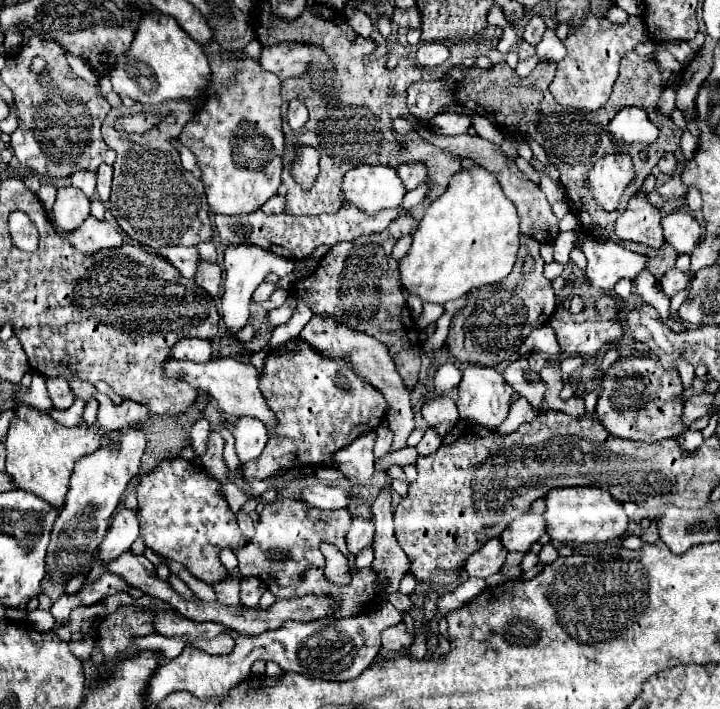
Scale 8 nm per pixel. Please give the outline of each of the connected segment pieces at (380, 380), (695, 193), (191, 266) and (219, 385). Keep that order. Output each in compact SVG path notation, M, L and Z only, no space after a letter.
M313 316L305 328L299 334L301 340L317 346L317 350L325 352L325 356L329 358L341 358L345 356L345 360L353 362L353 368L361 374L367 376L367 380L385 396L387 404L389 404L389 412L387 412L387 422L395 432L395 440L393 440L393 450L405 448L407 444L407 436L411 434L411 430L415 428L415 420L413 420L413 408L411 408L411 390L405 386L405 382L401 380L401 376L397 374L395 362L389 356L385 344L381 344L379 340L363 334L363 332L355 332L353 328L339 324L339 320L335 316Z
M687 186L687 206L693 212L701 210L701 194L699 194L699 190L695 186Z
M167 246L161 248L157 254L165 256L185 278L193 280L197 274L197 264L199 264L199 252L197 248L179 248L179 246Z
M217 358L217 360L209 360L205 364L193 364L193 362L169 362L165 368L167 376L173 378L185 378L189 384L193 384L193 388L201 388L205 392L209 392L209 396L213 396L219 402L219 408L227 414L233 416L251 416L257 418L265 424L269 434L275 434L279 422L273 414L273 410L269 408L263 392L259 390L259 372L253 364L243 364L235 358Z

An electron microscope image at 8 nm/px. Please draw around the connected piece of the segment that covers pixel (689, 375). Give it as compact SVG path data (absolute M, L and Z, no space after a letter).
M677 360L677 370L679 370L679 374L681 374L681 380L683 380L683 386L685 388L689 388L691 386L691 380L693 380L693 376L695 376L695 370L693 370L693 366L687 362L687 360Z

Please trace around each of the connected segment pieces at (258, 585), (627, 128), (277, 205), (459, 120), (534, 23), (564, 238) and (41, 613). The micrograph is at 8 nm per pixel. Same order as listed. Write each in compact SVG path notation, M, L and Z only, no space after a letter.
M241 578L241 602L247 608L255 608L261 594L267 590L267 584L261 578Z
M637 106L621 108L617 116L609 122L609 134L613 140L623 144L635 144L639 134L639 118L647 118L647 112Z
M281 194L271 196L271 198L261 206L261 210L263 210L263 212L269 212L269 214L273 214L273 212L281 212L283 208L285 208L285 196L281 196Z
M443 112L437 114L435 118L429 120L429 128L437 134L443 136L453 136L453 134L465 134L471 126L471 120L465 114L451 114L451 112Z
M531 16L531 20L529 20L527 26L525 26L523 40L529 42L529 44L539 44L539 42L541 42L541 36L543 36L545 30L547 30L547 26L545 26L543 16Z
M561 232L561 236L555 240L553 246L553 256L559 264L569 264L569 252L573 250L573 242L575 242L575 232Z
M36 609L28 614L28 620L31 627L40 632L54 630L55 620L48 611Z

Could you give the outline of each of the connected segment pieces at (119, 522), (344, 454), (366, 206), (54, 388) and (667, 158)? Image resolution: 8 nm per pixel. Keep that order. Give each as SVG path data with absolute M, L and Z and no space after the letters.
M121 508L105 534L99 558L101 560L117 558L119 554L131 548L137 536L139 536L139 508Z
M375 432L359 436L349 448L341 448L333 454L333 466L347 480L367 482L375 472L375 456L373 456Z
M363 164L343 176L343 204L351 204L369 216L399 208L403 196L405 188L401 188L401 180L397 180L393 168Z
M47 378L47 390L49 390L49 396L57 410L69 408L75 400L75 396L69 388L69 382L65 378Z
M669 152L669 154L663 154L661 158L659 158L659 170L661 172L665 172L665 174L671 174L673 170L675 170L675 164L677 164L677 158L675 158L675 154L673 152Z

